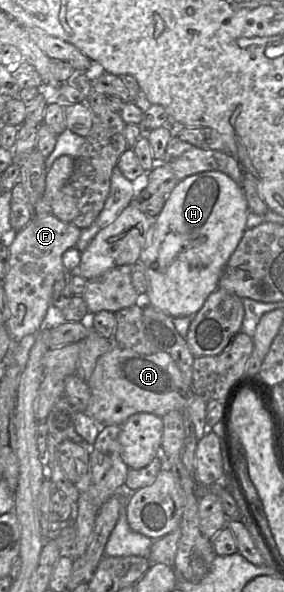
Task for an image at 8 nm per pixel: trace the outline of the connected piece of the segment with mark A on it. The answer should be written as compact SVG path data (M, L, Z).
M112 341L111 348L99 357L87 382L91 398L84 411L100 426L119 425L136 413L152 413L160 417L170 411L187 411L199 441L212 430L206 420L206 404L192 386L188 386L172 357L162 351L140 354Z

